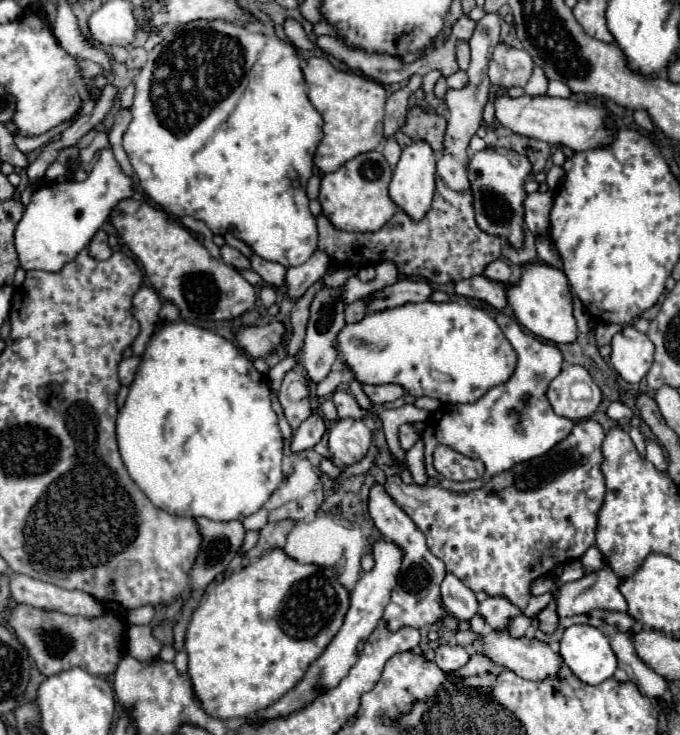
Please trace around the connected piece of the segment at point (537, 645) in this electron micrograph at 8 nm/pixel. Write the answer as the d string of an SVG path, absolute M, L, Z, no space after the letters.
M487 631L481 641L475 641L473 643L479 653L487 655L491 661L495 661L497 665L503 665L507 669L511 669L513 673L517 673L519 677L523 679L529 679L529 681L543 681L547 677L557 677L557 679L563 679L563 659L559 653L555 653L547 643L541 643L537 639L527 639L527 637L521 637L521 639L513 639L509 637L507 631Z

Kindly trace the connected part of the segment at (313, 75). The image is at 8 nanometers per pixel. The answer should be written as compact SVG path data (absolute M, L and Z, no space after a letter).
M311 57L303 67L303 75L309 99L325 121L323 139L315 153L315 165L323 173L333 173L355 155L379 147L383 139L383 111L387 99L381 83L357 73L335 69L325 57Z

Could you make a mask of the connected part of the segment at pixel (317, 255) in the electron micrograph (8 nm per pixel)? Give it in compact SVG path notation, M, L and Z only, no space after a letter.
M315 251L307 263L289 267L287 275L285 275L287 297L291 301L301 299L303 293L327 273L327 263L329 263L329 257L323 255L323 251Z

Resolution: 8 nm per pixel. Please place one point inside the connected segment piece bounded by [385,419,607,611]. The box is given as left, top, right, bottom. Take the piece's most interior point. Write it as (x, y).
(498, 539)

